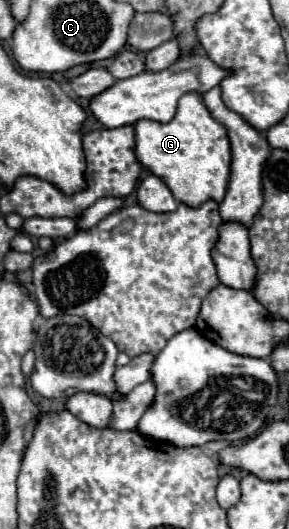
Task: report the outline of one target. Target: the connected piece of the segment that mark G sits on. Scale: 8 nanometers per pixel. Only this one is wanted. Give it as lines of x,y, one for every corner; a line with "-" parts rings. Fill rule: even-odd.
194,92
178,100
176,116
162,124
154,120
138,120
136,130
136,158
138,162
170,188
174,198
182,204
202,204
202,200
222,200
230,176
230,142
226,128
218,124
202,98

